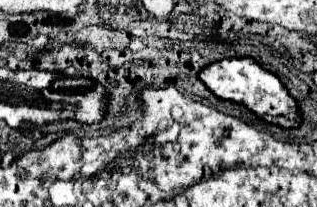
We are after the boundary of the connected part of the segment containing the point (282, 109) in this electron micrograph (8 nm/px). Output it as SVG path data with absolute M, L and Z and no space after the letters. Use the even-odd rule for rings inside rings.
M249 57L223 59L217 63L211 63L199 73L199 77L219 99L241 103L241 105L249 107L257 117L261 117L267 123L279 125L283 129L293 129L293 127L301 125L301 109L299 109L297 101L285 89L281 79L275 73L263 69L259 63L255 63Z

